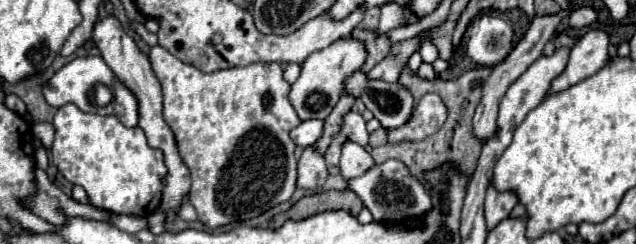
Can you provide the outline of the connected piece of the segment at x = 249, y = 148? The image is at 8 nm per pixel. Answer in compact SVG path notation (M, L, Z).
M156 45L148 53L152 69L162 85L164 121L170 125L180 157L190 169L190 203L206 227L220 227L262 215L278 203L288 201L296 191L296 157L290 131L300 125L288 101L290 85L282 79L280 63L252 63L216 73L202 73L182 63L164 47Z

